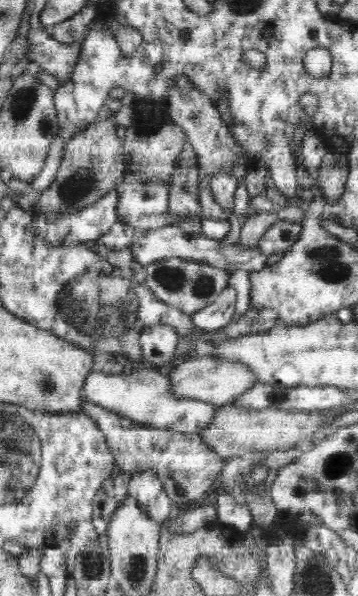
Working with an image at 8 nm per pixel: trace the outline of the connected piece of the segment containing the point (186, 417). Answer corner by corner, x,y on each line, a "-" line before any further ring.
138,366
129,375
103,374
101,370
91,371
85,380
83,398
98,406
105,407
138,424
178,431
181,434
203,433
212,425
219,405
207,400
189,399
173,392
173,380
165,369

